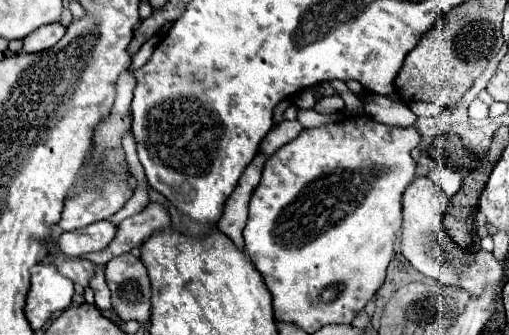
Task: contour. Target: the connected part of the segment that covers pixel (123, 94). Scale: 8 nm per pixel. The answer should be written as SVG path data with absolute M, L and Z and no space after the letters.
M122 71L116 83L116 99L114 99L114 111L120 115L130 115L130 103L132 103L132 89L134 89L134 79L132 71Z

